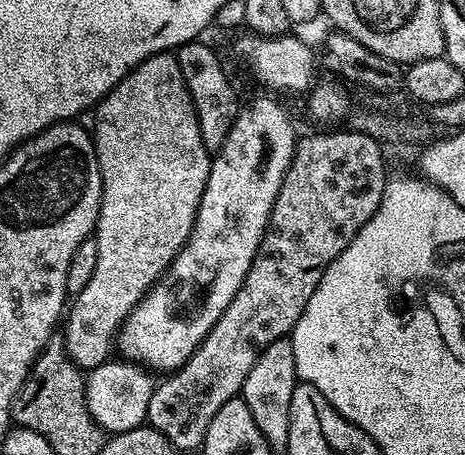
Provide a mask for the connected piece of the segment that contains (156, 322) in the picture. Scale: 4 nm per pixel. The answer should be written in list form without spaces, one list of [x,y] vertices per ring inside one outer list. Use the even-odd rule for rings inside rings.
[[[261,97],[238,112],[223,147],[216,150],[212,158],[207,187],[203,191],[195,227],[187,243],[175,255],[161,280],[146,293],[121,324],[115,345],[119,353],[121,349],[120,356],[124,360],[132,361],[149,371],[176,371],[201,346],[201,340],[211,331],[219,315],[223,315],[244,283],[255,255],[261,251],[261,240],[269,228],[269,217],[273,213],[285,172],[293,161],[294,148],[293,125],[288,115],[271,98]]]

